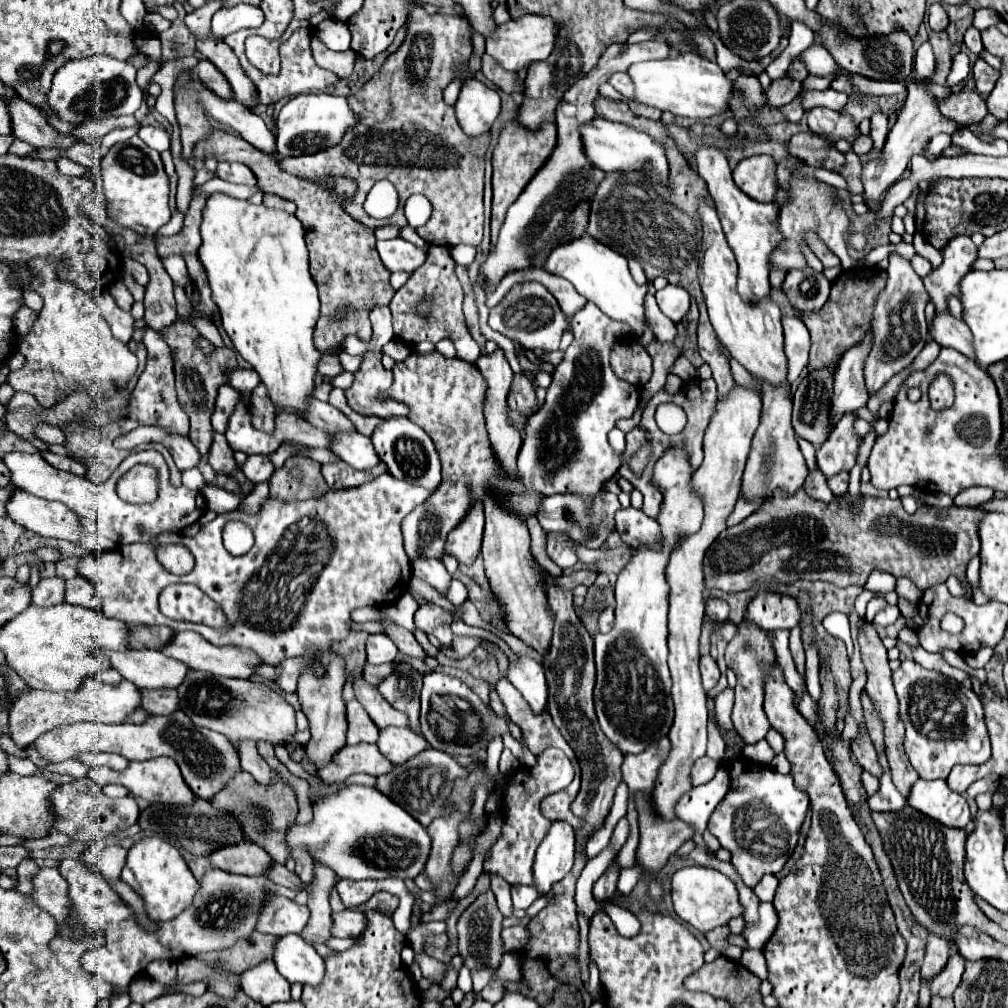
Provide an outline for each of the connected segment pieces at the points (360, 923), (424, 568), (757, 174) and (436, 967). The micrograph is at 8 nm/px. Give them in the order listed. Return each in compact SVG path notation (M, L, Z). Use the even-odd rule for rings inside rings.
M340 911L334 913L334 925L332 925L332 937L358 937L362 929L366 927L366 917L360 911Z
M418 557L418 561L412 561L412 573L426 583L430 583L434 589L444 591L448 587L448 581L452 579L442 563L442 559L426 559Z
M768 155L742 159L734 169L734 183L748 197L770 203L776 189L776 161Z
M425 952L416 954L414 962L420 967L424 977L430 979L433 984L439 984L445 974L445 966L442 962L428 956Z

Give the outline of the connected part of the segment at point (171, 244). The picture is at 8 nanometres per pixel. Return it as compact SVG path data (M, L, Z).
M192 197L192 203L190 203L190 211L186 215L186 221L184 221L184 227L178 235L174 237L162 237L160 243L158 243L158 255L160 257L166 257L170 253L176 253L176 255L186 255L190 251L198 251L200 247L200 221L202 221L202 207L204 207L204 201L206 197Z

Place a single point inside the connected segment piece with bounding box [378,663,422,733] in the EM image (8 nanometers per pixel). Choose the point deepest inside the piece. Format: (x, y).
(402, 689)

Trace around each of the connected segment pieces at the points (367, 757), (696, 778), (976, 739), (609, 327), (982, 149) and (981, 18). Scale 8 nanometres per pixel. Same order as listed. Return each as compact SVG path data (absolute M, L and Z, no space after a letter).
M346 745L334 753L330 763L318 769L318 777L326 783L344 781L352 773L368 773L368 775L384 775L392 771L392 763L378 751L376 745Z
M700 757L700 759L694 761L694 765L692 765L692 775L690 775L692 785L694 785L694 787L696 787L696 785L704 785L706 781L710 781L710 779L714 777L716 769L718 769L718 763L716 763L716 761L712 761L710 757Z
M912 659L900 663L892 673L892 681L900 699L900 717L906 725L904 749L922 779L946 779L950 769L958 763L986 763L990 757L990 739L980 699L972 689L940 675L938 671L926 669Z
M588 303L572 317L572 333L574 333L574 343L570 345L570 349L566 349L564 361L554 371L552 385L548 387L546 403L534 415L528 417L524 443L518 453L518 473L522 481L526 483L526 487L532 487L544 497L556 493L576 493L582 497L596 495L602 489L602 483L614 477L624 461L624 453L618 455L610 447L608 433L616 427L616 421L630 419L640 401L640 387L620 381L612 373L608 363L614 345L618 345L622 339L624 341L634 339L634 331L630 329L630 325L612 321L594 303Z
M958 129L952 135L952 143L964 147L968 153L974 153L974 155L992 155L994 157L994 143L988 145L988 143L978 141L970 129Z
M978 9L974 13L974 27L980 29L980 31L996 25L998 21L1000 21L1000 17L998 17L998 13L994 9Z

